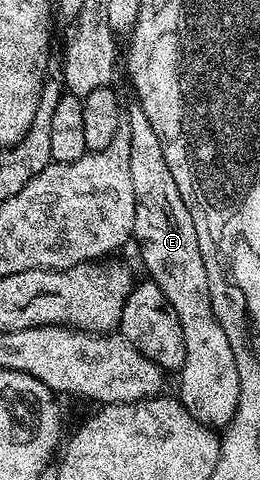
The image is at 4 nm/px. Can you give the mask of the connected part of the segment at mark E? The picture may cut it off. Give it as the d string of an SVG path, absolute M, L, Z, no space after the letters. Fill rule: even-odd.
M133 103L130 109L128 106L127 120L131 127L131 183L135 187L133 237L141 248L141 261L149 272L146 273L148 280L155 282L159 291L167 295L167 303L175 307L175 315L179 315L179 327L183 327L185 362L179 371L179 400L182 407L199 423L221 431L233 420L241 394L239 367L235 367L235 351L231 351L231 343L227 340L219 319L213 314L207 267L203 267L203 255L199 251L195 223L191 223L191 211L187 211L187 203L183 203L183 195L179 195L179 187L175 187L175 178L171 176L171 167L167 167L167 159L163 159L159 135L155 135L155 127L151 127L151 119L147 119L140 103Z

